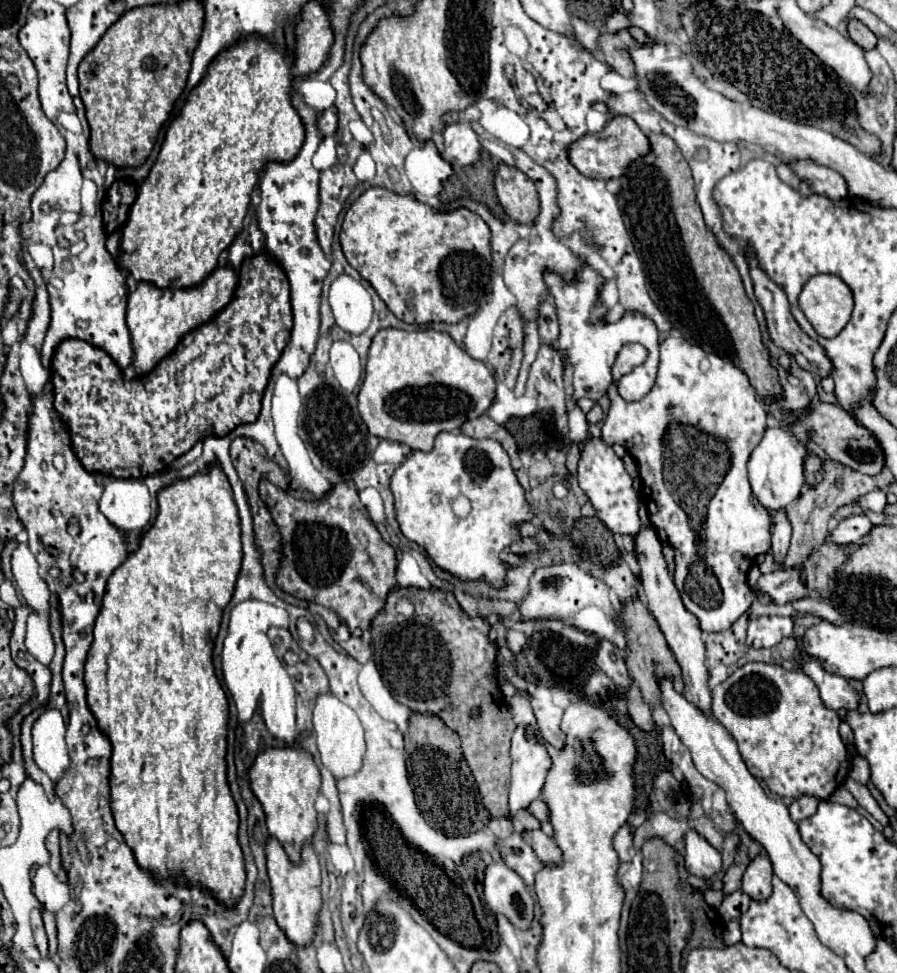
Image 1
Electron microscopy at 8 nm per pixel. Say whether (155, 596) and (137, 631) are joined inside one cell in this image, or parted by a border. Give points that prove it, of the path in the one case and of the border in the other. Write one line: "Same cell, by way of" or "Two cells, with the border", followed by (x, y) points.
Same cell, by way of (136, 610)

